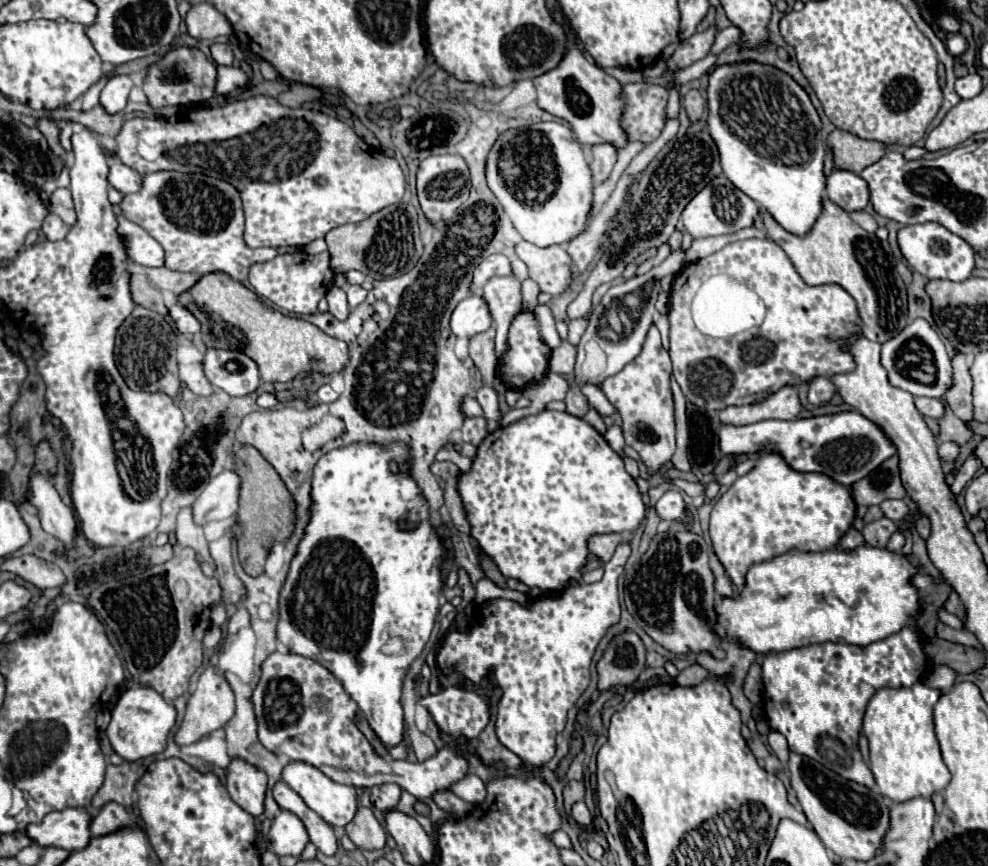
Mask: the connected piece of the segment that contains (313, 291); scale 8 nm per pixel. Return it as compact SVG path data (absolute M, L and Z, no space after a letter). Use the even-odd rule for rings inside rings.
M292 252L292 254L278 254L270 262L252 264L248 272L248 282L252 284L254 292L260 298L266 298L278 308L284 308L292 314L306 316L318 312L318 302L332 288L334 276L336 274L330 266L330 252L322 252L322 254Z

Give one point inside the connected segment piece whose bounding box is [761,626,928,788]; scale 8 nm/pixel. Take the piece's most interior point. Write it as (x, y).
(816, 696)

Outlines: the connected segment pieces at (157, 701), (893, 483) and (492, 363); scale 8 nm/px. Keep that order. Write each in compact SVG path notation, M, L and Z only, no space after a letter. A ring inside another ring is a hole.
M130 688L126 690L112 710L112 720L108 724L108 738L118 756L126 762L138 762L142 758L160 754L166 748L168 734L176 724L176 710L152 688Z
M898 456L884 460L874 472L852 484L852 496L854 502L862 506L882 504L888 498L906 498L906 490L900 480Z
M490 328L490 330L470 338L470 358L474 360L476 368L480 370L484 384L492 384L492 380L496 376L498 360L494 354L494 334L496 334L496 330Z

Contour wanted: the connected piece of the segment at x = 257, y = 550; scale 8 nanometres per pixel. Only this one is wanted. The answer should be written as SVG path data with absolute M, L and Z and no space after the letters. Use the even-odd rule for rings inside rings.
M250 446L240 448L238 452L238 468L236 472L242 478L240 486L240 510L238 510L238 524L244 528L244 534L238 538L238 558L242 568L248 576L256 578L264 574L264 564L270 554L270 548L276 542L286 542L296 526L296 502L288 492L284 480L272 468L264 456Z

